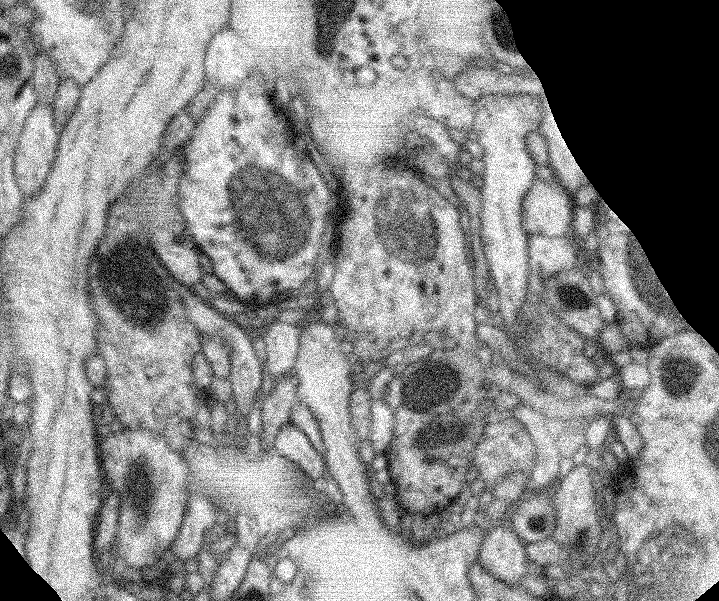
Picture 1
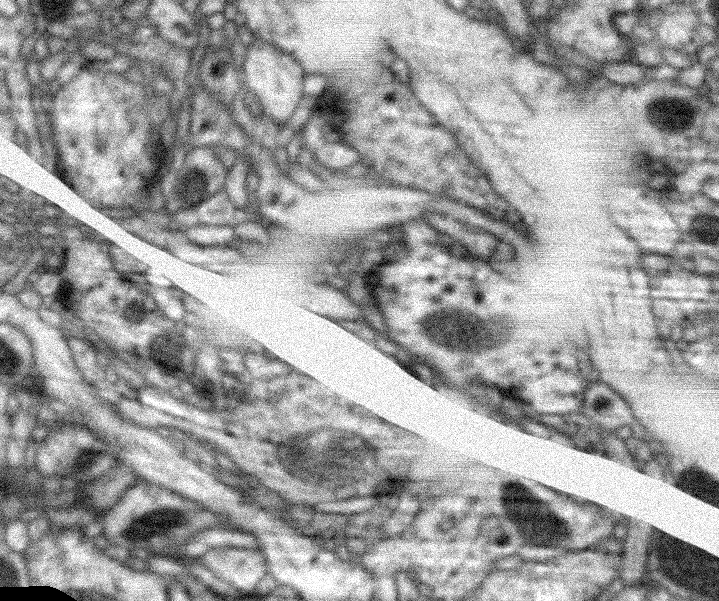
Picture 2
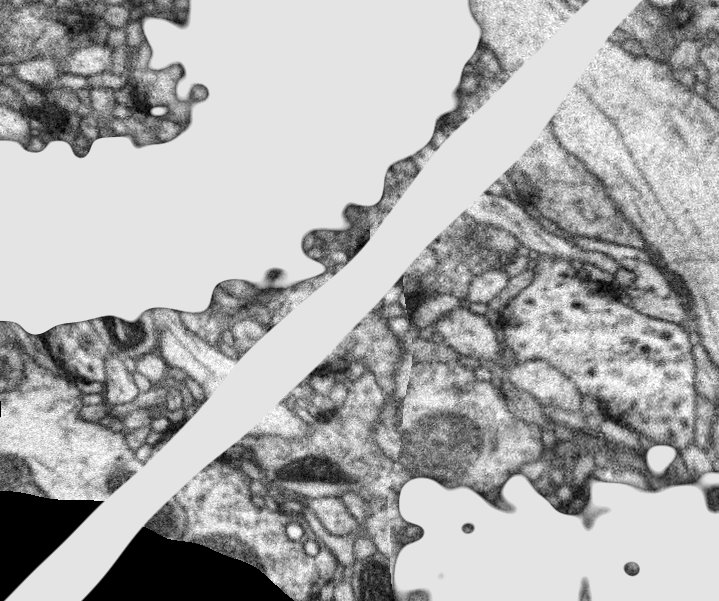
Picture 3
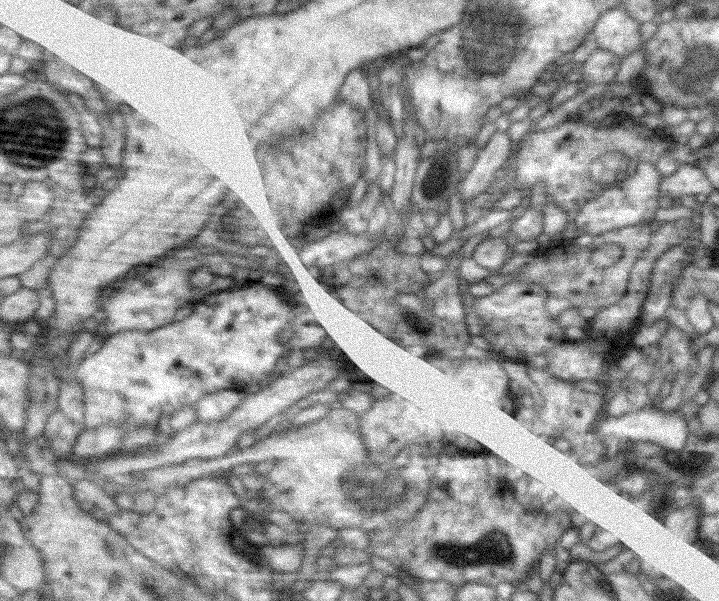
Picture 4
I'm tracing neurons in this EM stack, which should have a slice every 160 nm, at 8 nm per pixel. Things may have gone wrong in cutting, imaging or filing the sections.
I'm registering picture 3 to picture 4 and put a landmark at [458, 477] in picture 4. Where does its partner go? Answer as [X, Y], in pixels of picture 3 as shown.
[369, 410]

